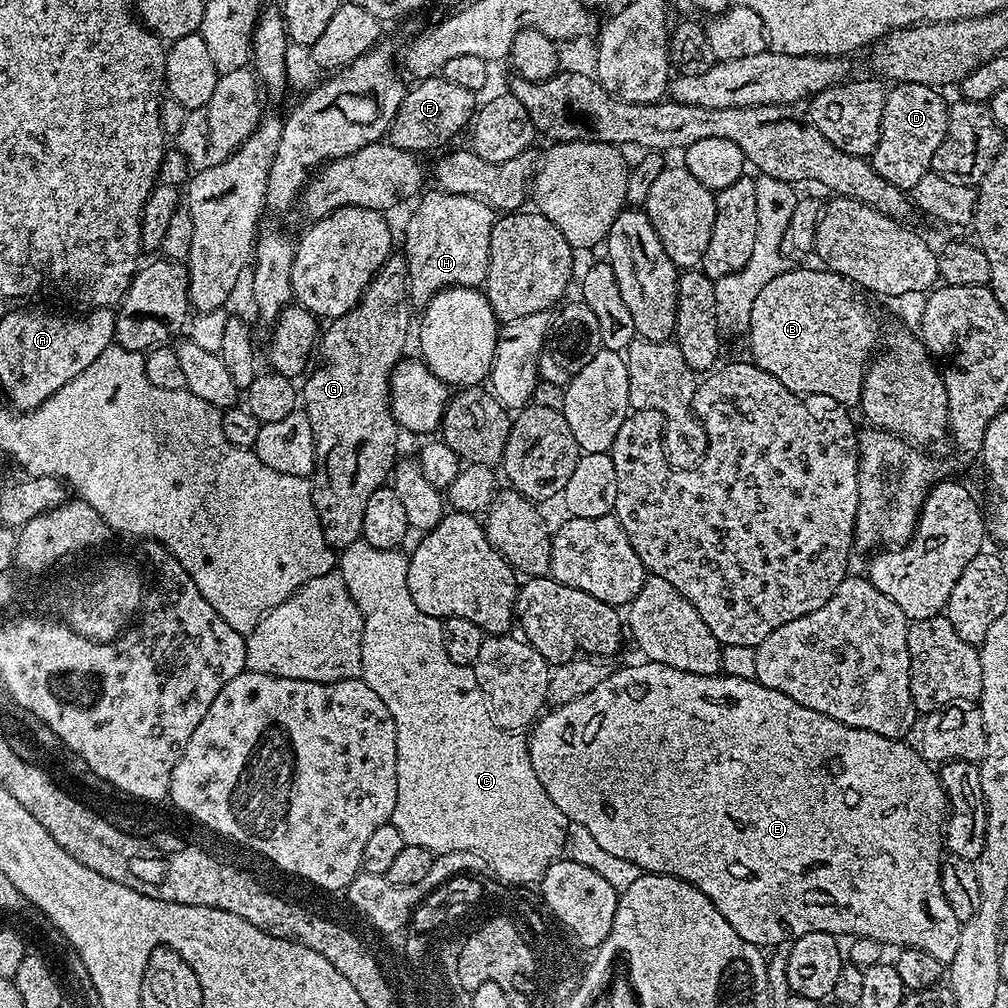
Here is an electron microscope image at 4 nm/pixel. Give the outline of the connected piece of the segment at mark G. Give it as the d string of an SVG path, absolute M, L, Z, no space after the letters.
M393 254L370 281L362 298L351 311L331 321L323 329L318 341L318 360L320 356L321 364L317 368L315 365L307 373L303 381L304 388L302 384L302 410L310 418L316 443L316 471L310 477L312 501L322 526L322 534L333 550L349 548L355 540L361 539L366 501L370 499L370 494L374 494L374 490L385 487L396 466L398 425L392 417L392 404L388 401L388 379L396 363L405 355L408 308L408 267L403 255Z

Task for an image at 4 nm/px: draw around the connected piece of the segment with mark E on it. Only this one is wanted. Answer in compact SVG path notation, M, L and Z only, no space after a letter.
M639 663L632 664L629 668L620 668L617 672L616 669L609 671L608 677L602 682L598 682L598 686L594 686L594 690L590 690L590 694L582 694L582 698L574 698L574 702L566 702L545 711L536 723L531 725L530 733L532 732L532 736L529 735L527 741L530 750L530 762L534 762L534 774L538 774L538 782L542 782L542 790L546 790L546 794L550 794L550 802L554 802L554 806L558 806L558 810L562 810L562 814L569 822L578 826L586 826L586 830L590 830L591 836L609 854L614 854L617 858L627 858L630 862L634 862L634 866L638 866L641 873L653 872L659 876L673 876L679 880L690 882L698 890L702 890L702 894L706 894L706 898L710 898L710 902L714 902L718 914L722 914L722 918L726 918L726 922L730 922L730 926L734 926L738 938L755 944L761 950L767 949L767 944L785 943L784 945L787 945L789 942L797 940L802 934L825 932L837 938L845 938L844 936L848 936L847 938L857 936L870 938L885 946L893 944L896 950L905 948L926 950L926 954L938 958L938 962L942 962L946 966L951 965L954 954L958 951L958 938L960 937L962 922L956 917L954 910L950 910L950 906L946 902L946 894L942 894L942 882L940 881L940 865L946 852L944 821L948 814L948 799L940 781L939 771L929 764L913 745L911 748L907 744L909 742L907 739L891 740L890 738L882 738L882 734L874 734L870 730L846 726L826 714L818 714L818 710L810 710L806 706L794 702L794 698L786 698L786 694L782 694L778 690L770 690L766 686L762 686L756 680L734 678L723 674L703 676L702 674L690 674L686 670L674 670L674 666L666 666L665 664Z

